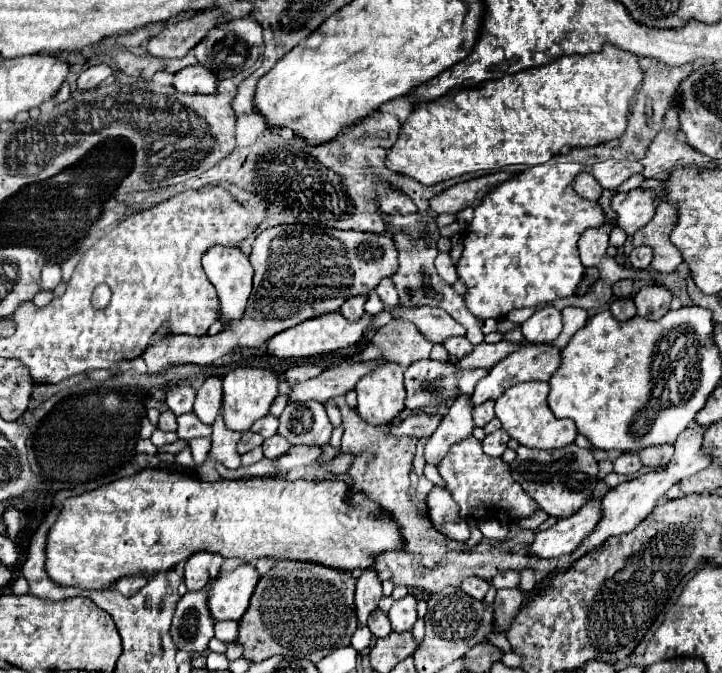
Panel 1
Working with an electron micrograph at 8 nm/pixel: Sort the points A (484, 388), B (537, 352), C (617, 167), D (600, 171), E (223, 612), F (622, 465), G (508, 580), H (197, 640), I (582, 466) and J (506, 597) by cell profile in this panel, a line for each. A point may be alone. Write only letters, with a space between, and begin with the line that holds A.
A B
C D
E
F
G
H
I
J

